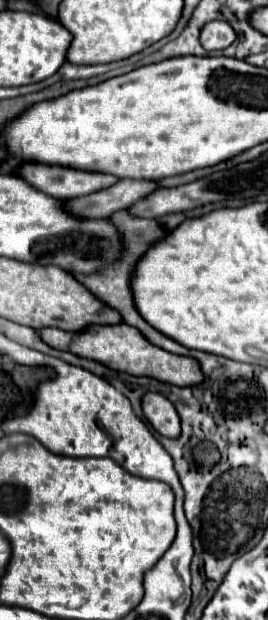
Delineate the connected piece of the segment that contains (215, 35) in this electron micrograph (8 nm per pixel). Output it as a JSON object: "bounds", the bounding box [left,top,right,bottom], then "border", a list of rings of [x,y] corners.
{"bounds":[200,21,236,51],"border":[[[210,21],[204,25],[200,33],[200,43],[206,51],[222,51],[230,47],[234,39],[236,39],[234,29],[224,21]]]}

